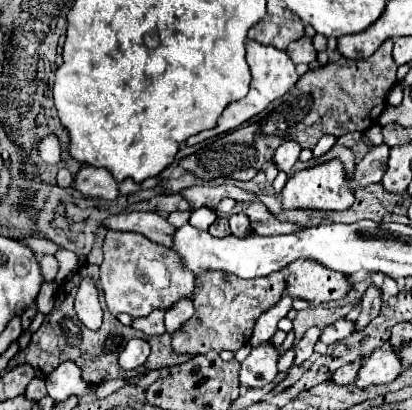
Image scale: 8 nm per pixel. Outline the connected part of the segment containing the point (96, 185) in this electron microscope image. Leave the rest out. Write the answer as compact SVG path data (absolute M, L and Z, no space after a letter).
M82 165L74 177L74 189L86 197L98 197L106 201L114 201L118 195L130 195L140 189L146 189L146 183L136 185L134 181L114 181L114 177L106 169Z

